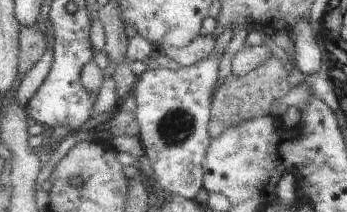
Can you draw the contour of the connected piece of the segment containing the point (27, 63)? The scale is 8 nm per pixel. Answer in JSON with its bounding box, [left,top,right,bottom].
[19,24,49,74]

